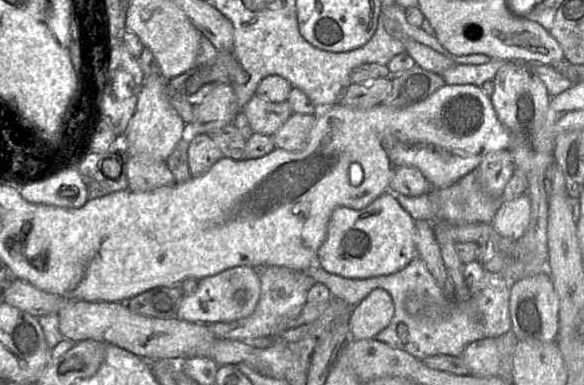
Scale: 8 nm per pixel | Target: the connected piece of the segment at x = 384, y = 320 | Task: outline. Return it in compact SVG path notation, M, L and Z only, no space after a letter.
M382 289L372 291L352 308L349 318L350 340L374 339L390 323L393 314L390 295Z

